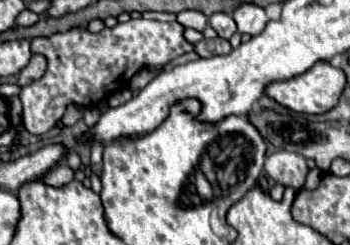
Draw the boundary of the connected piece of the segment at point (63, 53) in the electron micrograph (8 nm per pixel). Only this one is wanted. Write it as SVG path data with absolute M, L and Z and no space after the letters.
M138 17L94 35L86 29L72 29L66 33L32 39L32 53L44 55L48 59L48 69L38 81L26 85L20 93L26 131L32 135L42 135L62 119L68 103L80 103L84 107L98 105L106 97L106 91L112 95L126 89L132 75L140 69L148 65L166 65L172 59L190 53L192 45L184 39L182 31L184 27L176 21L162 23Z

